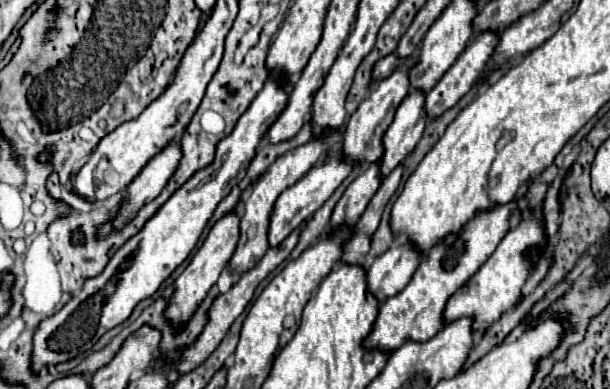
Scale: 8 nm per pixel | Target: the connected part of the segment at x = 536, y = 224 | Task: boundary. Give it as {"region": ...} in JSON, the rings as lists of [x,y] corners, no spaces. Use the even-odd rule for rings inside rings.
{"region":[[[529,214],[521,218],[517,226],[513,226],[497,250],[489,256],[489,260],[469,278],[467,284],[463,284],[445,304],[443,310],[443,324],[451,324],[459,318],[469,318],[473,322],[473,332],[487,330],[495,320],[499,320],[507,310],[511,310],[519,296],[525,280],[529,278],[529,262],[523,258],[523,252],[527,246],[533,244],[543,244],[545,238],[545,226],[543,220],[537,218],[535,214]]]}

